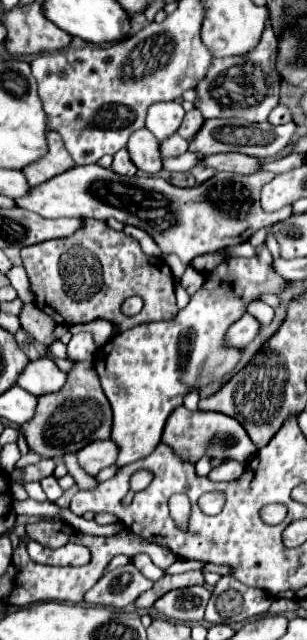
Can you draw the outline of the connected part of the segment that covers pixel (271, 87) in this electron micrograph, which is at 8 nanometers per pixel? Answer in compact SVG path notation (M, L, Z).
M272 26L262 34L258 48L252 54L240 58L214 58L206 78L198 82L196 108L204 118L244 118L246 122L264 122L276 108L280 98L280 74L276 70L278 40Z

